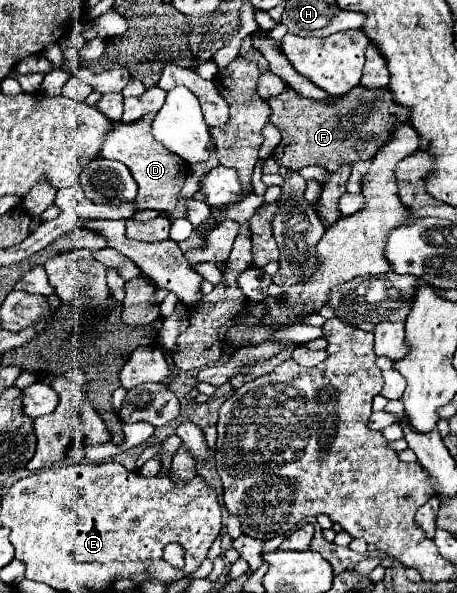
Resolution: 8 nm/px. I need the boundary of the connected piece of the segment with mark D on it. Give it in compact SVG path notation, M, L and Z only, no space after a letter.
M150 113L130 125L114 121L114 129L106 135L100 153L104 159L120 161L130 169L134 181L138 183L136 211L154 209L154 211L166 213L166 217L170 221L174 221L174 219L186 217L186 199L182 197L182 187L184 187L184 179L188 175L188 163L184 159L176 157L172 151L164 149L164 145L160 145L160 141L156 141L152 137L150 127L152 127L154 117L156 117L156 113Z

